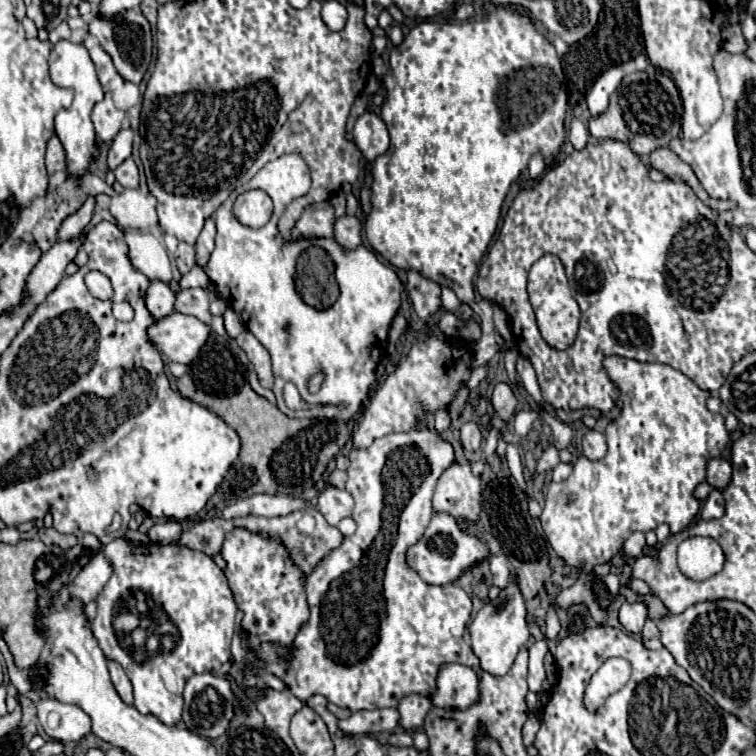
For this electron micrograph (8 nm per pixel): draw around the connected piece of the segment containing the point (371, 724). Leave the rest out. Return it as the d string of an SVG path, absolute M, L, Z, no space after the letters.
M397 708L381 710L359 710L353 712L347 720L339 720L339 728L345 734L377 734L391 732L399 724Z

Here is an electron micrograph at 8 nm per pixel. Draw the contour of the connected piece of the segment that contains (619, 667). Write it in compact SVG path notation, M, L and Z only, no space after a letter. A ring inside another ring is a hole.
M609 658L591 678L585 690L585 706L595 712L611 694L621 690L631 676L631 664L623 658Z

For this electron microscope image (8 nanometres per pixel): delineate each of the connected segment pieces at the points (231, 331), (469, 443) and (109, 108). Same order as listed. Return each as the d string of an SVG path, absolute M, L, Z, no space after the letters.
M227 308L227 310L225 310L223 318L225 318L225 330L227 330L227 334L229 334L231 338L237 338L237 336L239 336L239 332L243 332L243 330L245 330L243 322L239 320L239 316L237 316L231 308Z
M467 422L461 426L461 444L465 450L475 452L481 448L481 442L483 442L483 436L477 422Z
M105 94L105 100L93 108L91 120L95 124L95 142L105 146L115 138L115 134L125 126L125 112L113 106L111 94Z

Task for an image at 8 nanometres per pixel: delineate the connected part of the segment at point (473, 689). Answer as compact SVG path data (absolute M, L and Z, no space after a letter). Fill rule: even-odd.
M443 664L437 674L437 690L431 696L437 708L469 708L479 698L477 674L463 664Z

